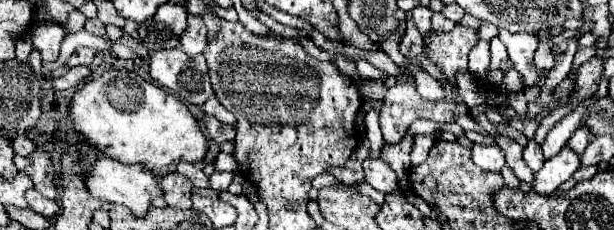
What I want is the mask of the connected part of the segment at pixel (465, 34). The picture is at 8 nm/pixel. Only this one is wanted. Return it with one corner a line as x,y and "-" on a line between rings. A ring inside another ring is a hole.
456,25
450,33
436,33
430,45
424,45
428,57
438,63
444,77
454,85
456,71
468,69
468,53
478,43
476,29

